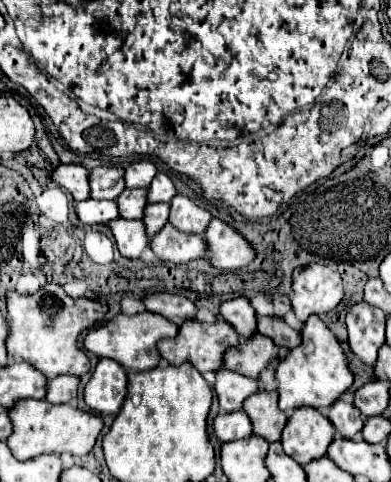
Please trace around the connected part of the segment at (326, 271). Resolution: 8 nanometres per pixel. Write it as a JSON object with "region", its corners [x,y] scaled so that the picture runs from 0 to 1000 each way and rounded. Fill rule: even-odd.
{"region":[[[824,546],[752,558],[747,600],[747,641],[772,670],[803,649],[824,654],[849,645],[880,616],[870,566]]]}

